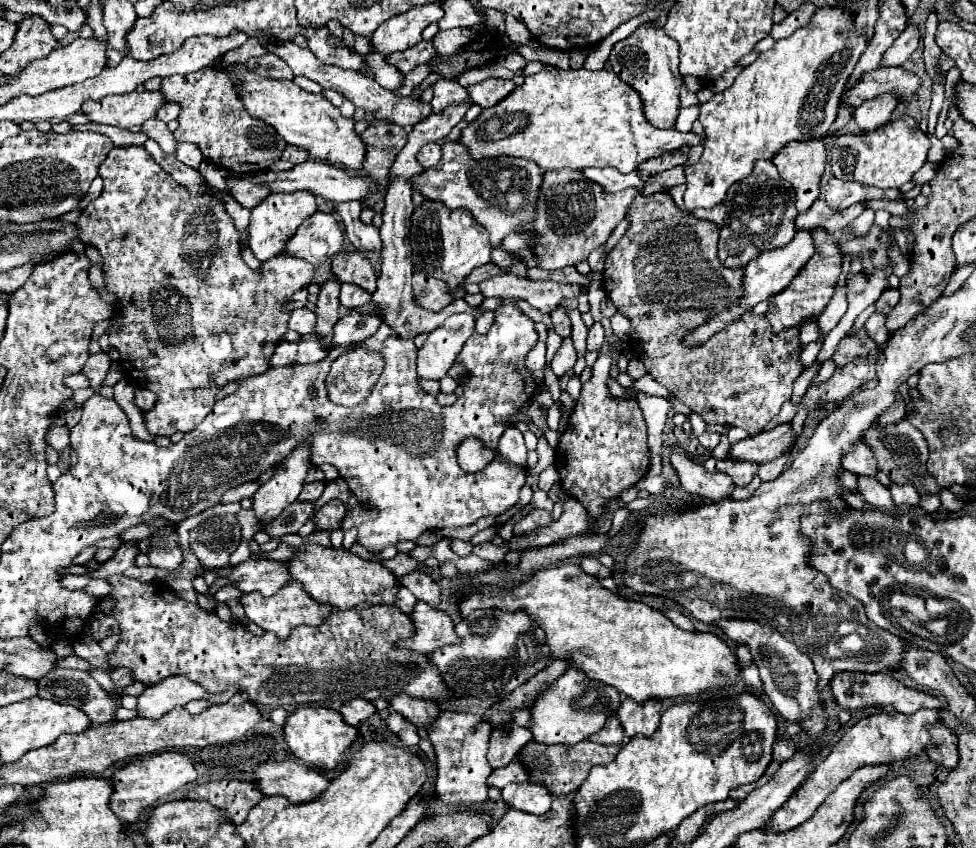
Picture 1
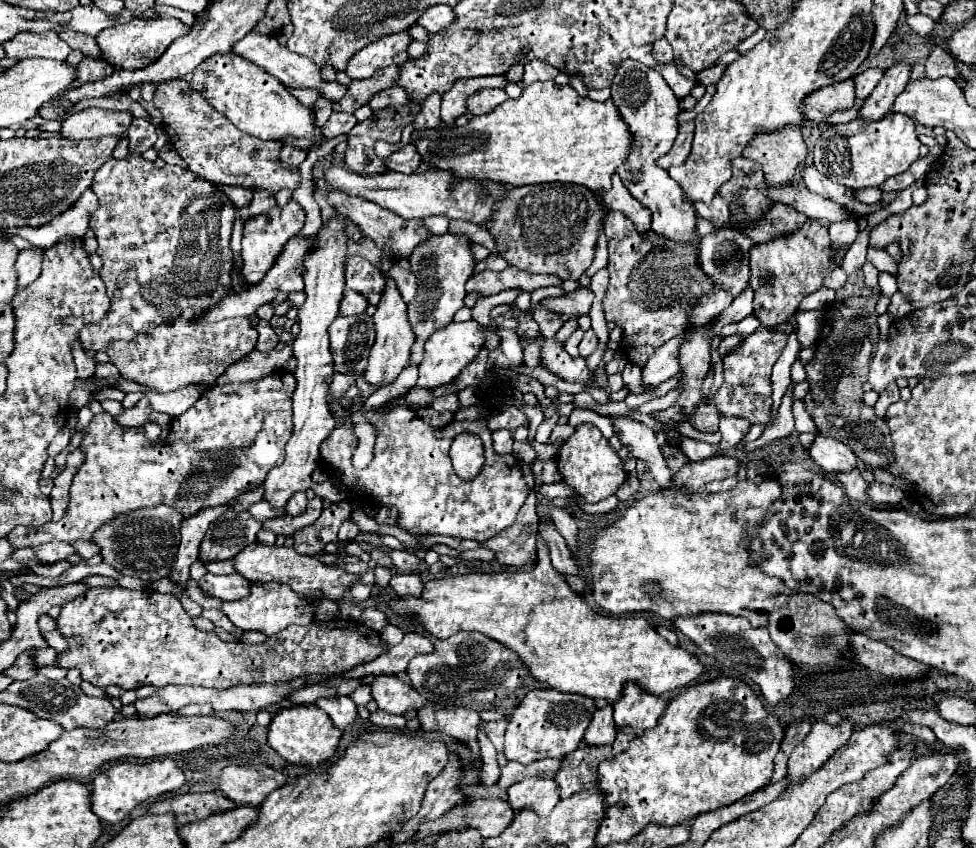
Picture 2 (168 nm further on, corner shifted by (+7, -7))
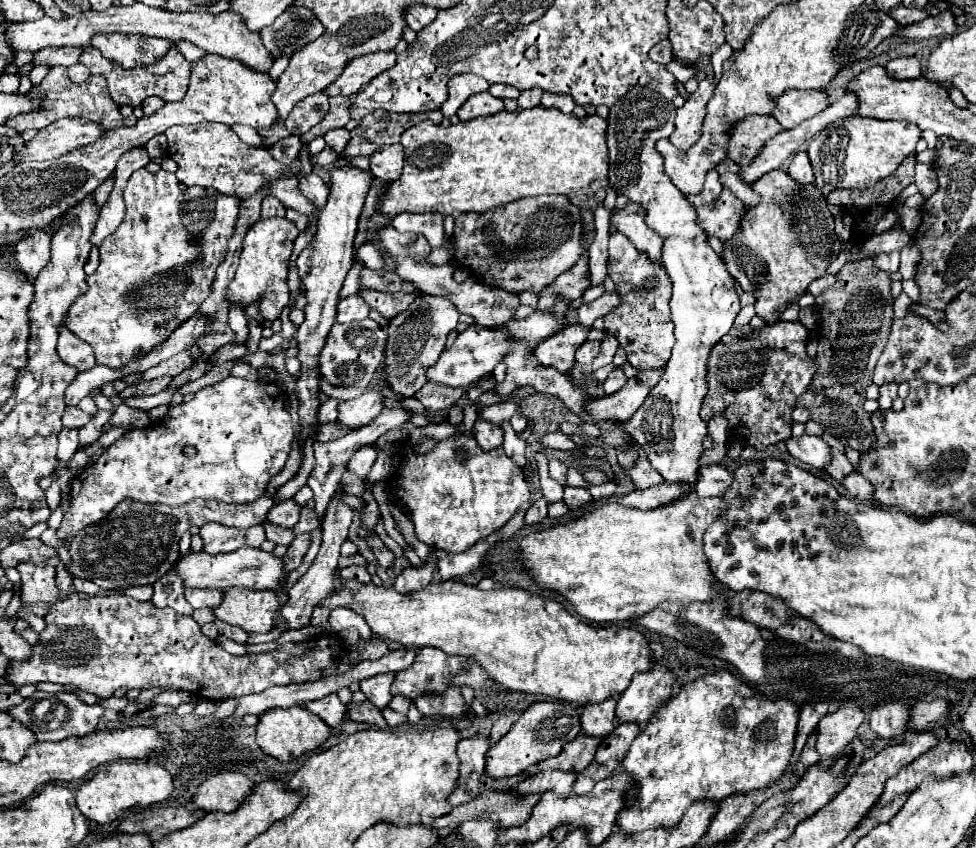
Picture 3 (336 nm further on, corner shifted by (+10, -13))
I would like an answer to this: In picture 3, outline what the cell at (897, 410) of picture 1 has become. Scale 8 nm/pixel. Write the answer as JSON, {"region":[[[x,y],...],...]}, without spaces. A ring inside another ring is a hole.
{"region":[[[885,383],[885,385],[881,385],[881,395],[879,395],[879,405],[881,405],[881,409],[889,409],[891,407],[891,403],[893,403],[893,399],[897,397],[897,383]]]}

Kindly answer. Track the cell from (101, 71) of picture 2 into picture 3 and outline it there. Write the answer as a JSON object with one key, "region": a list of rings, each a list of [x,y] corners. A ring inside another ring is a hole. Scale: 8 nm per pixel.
{"region":[[[51,67],[49,75],[43,79],[43,83],[29,91],[29,97],[41,97],[43,103],[33,113],[21,113],[17,117],[11,117],[5,123],[11,129],[15,129],[17,133],[23,133],[25,129],[43,129],[43,127],[47,127],[49,123],[53,123],[53,121],[57,121],[61,117],[83,117],[87,121],[99,123],[103,129],[115,129],[119,125],[123,125],[123,117],[119,113],[119,107],[109,97],[105,79],[101,75],[91,75],[83,83],[73,83],[67,77],[67,69],[65,67]]]}

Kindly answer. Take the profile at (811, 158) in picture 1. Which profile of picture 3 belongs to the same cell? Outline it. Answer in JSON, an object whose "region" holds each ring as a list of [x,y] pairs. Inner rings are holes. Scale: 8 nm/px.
{"region":[[[769,115],[769,117],[745,117],[745,121],[733,125],[727,157],[733,159],[737,165],[745,167],[753,161],[759,149],[783,127]]]}

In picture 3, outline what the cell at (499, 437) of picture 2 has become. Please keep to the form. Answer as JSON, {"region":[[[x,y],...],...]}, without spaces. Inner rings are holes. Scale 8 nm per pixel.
{"region":[[[477,419],[475,425],[473,425],[473,437],[477,439],[477,445],[485,451],[491,451],[491,449],[497,449],[503,445],[503,431],[499,425],[495,423],[489,423],[489,421],[483,421],[483,419]]]}

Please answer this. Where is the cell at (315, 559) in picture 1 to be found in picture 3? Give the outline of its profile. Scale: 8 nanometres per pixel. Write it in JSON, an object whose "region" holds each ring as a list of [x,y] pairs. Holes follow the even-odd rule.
{"region":[[[241,547],[233,553],[221,553],[221,555],[209,555],[205,551],[199,551],[199,553],[189,551],[187,555],[181,555],[177,559],[175,571],[183,579],[185,587],[219,589],[219,591],[225,591],[231,587],[247,587],[247,589],[275,591],[279,587],[279,579],[285,573],[285,565],[273,553],[265,553],[253,547]]]}

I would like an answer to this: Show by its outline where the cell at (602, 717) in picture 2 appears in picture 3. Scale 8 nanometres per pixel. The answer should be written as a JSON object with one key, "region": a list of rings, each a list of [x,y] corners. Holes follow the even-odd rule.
{"region":[[[615,699],[601,701],[601,705],[585,705],[581,711],[581,729],[593,737],[607,737],[613,731]]]}

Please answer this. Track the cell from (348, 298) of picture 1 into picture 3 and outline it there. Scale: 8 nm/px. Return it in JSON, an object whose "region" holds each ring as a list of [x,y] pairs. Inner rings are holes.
{"region":[[[351,295],[337,305],[337,321],[339,323],[353,323],[361,321],[369,315],[369,305],[359,295]]]}

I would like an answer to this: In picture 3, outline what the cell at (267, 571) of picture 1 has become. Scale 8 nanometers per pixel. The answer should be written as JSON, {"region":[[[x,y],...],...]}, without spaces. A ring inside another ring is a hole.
{"region":[[[185,589],[185,599],[195,607],[215,607],[223,601],[221,591],[215,589]]]}

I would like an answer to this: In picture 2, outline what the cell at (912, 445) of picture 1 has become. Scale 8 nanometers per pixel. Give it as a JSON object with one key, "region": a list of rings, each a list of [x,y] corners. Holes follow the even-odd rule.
{"region":[[[862,269],[850,273],[846,285],[836,291],[836,299],[824,311],[824,329],[816,341],[816,355],[806,365],[810,391],[804,397],[804,405],[820,435],[836,437],[846,443],[864,465],[872,469],[886,469],[886,465],[892,463],[892,437],[888,425],[862,401],[862,383],[868,377],[868,369],[878,347],[878,315],[874,311],[878,297],[880,293],[864,287]]]}

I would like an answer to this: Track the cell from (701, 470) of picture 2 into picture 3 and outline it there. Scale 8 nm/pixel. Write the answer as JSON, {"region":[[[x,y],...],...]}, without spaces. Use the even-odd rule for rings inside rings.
{"region":[[[659,483],[659,485],[653,485],[649,489],[643,489],[643,491],[633,491],[629,495],[623,495],[619,499],[619,503],[623,507],[633,507],[633,509],[641,509],[641,511],[649,511],[653,507],[661,507],[661,505],[667,505],[679,497],[683,497],[685,493],[689,491],[687,485],[665,485],[665,483]]]}

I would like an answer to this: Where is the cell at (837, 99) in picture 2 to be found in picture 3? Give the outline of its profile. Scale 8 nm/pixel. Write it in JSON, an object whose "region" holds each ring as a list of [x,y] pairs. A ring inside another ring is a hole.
{"region":[[[785,91],[783,97],[777,97],[775,101],[775,111],[771,113],[785,129],[797,127],[801,121],[811,119],[813,115],[817,115],[819,111],[823,111],[827,107],[827,95],[823,91]]]}

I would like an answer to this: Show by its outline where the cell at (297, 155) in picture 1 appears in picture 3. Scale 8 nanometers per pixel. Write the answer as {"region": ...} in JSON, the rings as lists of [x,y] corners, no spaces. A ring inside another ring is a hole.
{"region":[[[289,135],[289,137],[285,137],[283,141],[279,141],[277,145],[273,145],[273,147],[269,149],[269,153],[271,153],[277,161],[281,161],[283,165],[291,165],[291,163],[297,159],[299,149],[301,149],[299,137],[297,137],[297,135]]]}

